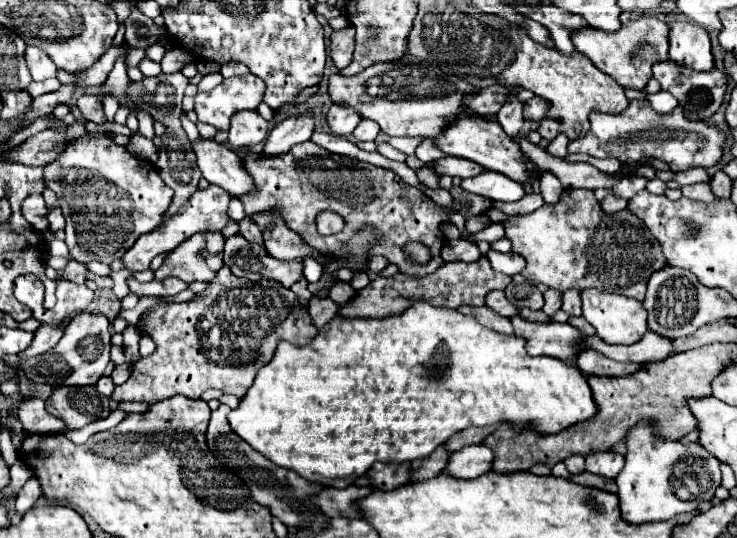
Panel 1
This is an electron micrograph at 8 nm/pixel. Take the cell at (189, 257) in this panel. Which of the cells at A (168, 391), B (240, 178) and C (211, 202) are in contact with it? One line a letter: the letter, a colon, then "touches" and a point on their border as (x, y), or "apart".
A: touches (216, 273)
B: apart
C: touches (193, 234)

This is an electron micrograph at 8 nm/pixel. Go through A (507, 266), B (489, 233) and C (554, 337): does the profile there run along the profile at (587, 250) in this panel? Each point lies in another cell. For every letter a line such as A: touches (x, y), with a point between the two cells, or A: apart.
A: touches (523, 257)
B: touches (504, 229)
C: apart

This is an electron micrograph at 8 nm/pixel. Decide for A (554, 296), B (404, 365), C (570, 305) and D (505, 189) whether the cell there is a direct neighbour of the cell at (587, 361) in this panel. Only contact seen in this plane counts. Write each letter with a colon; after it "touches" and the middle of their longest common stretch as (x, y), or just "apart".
A: apart
B: touches (579, 368)
C: apart
D: apart

